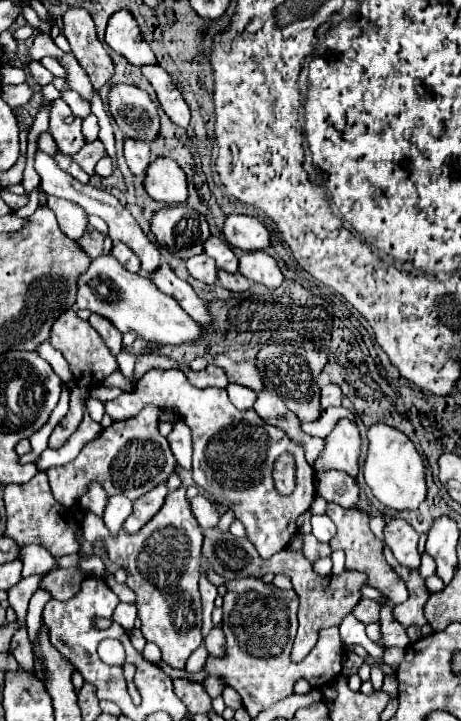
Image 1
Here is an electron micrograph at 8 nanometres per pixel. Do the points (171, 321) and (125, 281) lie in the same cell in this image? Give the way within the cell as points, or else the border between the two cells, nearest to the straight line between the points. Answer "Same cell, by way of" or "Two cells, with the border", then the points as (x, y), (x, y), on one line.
Same cell, by way of (146, 301)

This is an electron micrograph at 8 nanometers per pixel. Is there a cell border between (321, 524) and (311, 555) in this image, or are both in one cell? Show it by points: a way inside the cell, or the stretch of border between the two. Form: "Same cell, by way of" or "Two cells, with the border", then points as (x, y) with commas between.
Two cells, with the border (311, 532), (312, 535), (318, 541), (329, 544)

